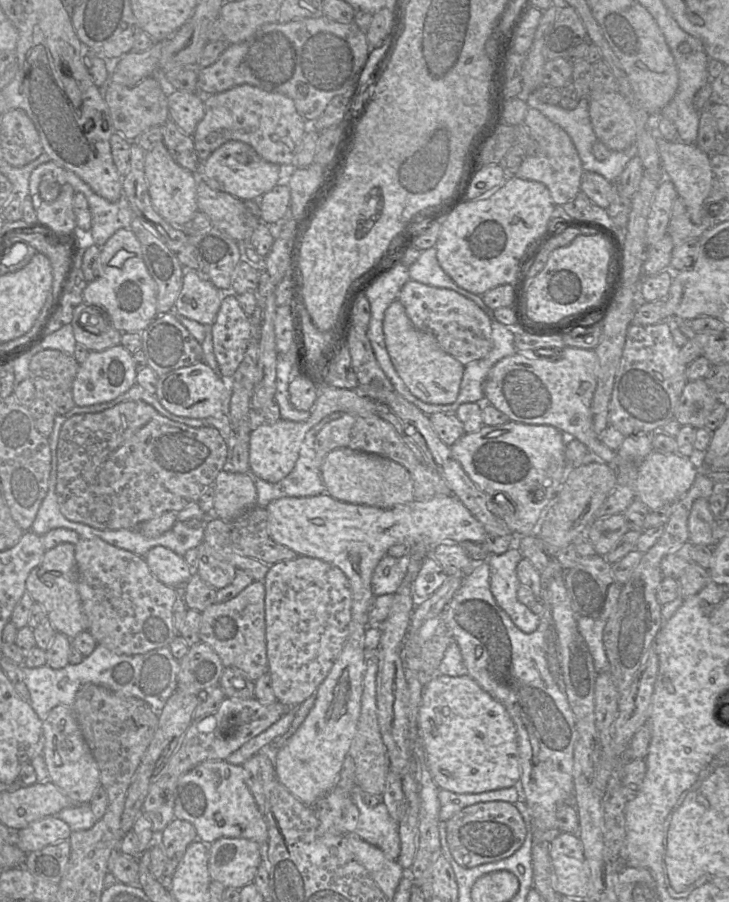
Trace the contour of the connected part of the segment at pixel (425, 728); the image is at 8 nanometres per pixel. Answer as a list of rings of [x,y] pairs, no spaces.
[[[435,675],[423,685],[418,732],[425,748],[428,769],[438,788],[459,794],[481,793],[519,783],[521,773],[515,725],[505,707],[469,675]]]

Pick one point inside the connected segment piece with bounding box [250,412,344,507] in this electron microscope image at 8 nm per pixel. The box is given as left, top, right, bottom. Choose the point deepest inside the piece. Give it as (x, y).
(305, 479)

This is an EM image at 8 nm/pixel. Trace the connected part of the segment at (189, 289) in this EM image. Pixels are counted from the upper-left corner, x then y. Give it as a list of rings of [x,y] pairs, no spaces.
[[[185,271],[174,311],[203,325],[212,325],[224,293],[201,272]]]

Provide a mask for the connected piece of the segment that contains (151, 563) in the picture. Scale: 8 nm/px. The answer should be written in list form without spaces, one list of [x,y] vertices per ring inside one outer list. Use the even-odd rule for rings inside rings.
[[[160,545],[147,552],[145,561],[158,580],[172,587],[180,582],[187,583],[194,572],[184,557]]]

